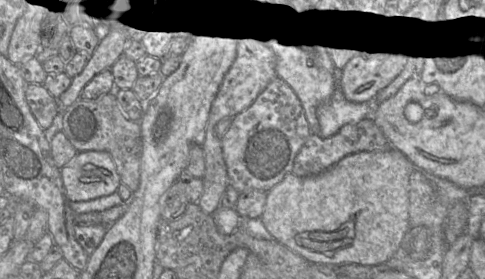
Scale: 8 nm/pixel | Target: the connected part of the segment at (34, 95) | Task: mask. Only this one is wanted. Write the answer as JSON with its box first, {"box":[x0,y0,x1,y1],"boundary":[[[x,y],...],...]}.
{"box":[25,83,59,129],"boundary":[[[29,83],[25,90],[29,108],[42,129],[52,128],[56,116],[59,114],[57,98],[43,86],[43,84]]]}

